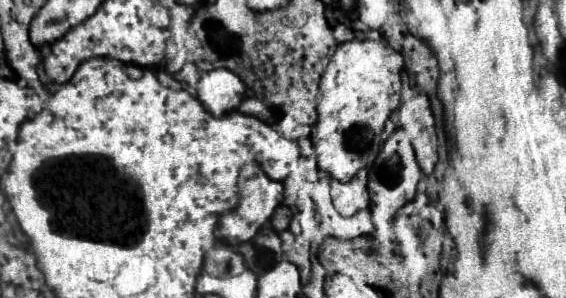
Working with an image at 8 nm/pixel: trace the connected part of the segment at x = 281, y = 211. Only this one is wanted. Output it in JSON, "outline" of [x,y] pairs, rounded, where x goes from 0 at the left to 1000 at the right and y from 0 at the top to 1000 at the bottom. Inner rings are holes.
{"outline":[[[495,688],[495,695],[488,701],[488,715],[481,721],[481,762],[484,762],[488,775],[502,775],[502,768],[509,768],[512,735],[516,735],[516,708],[512,708],[505,688]]]}

